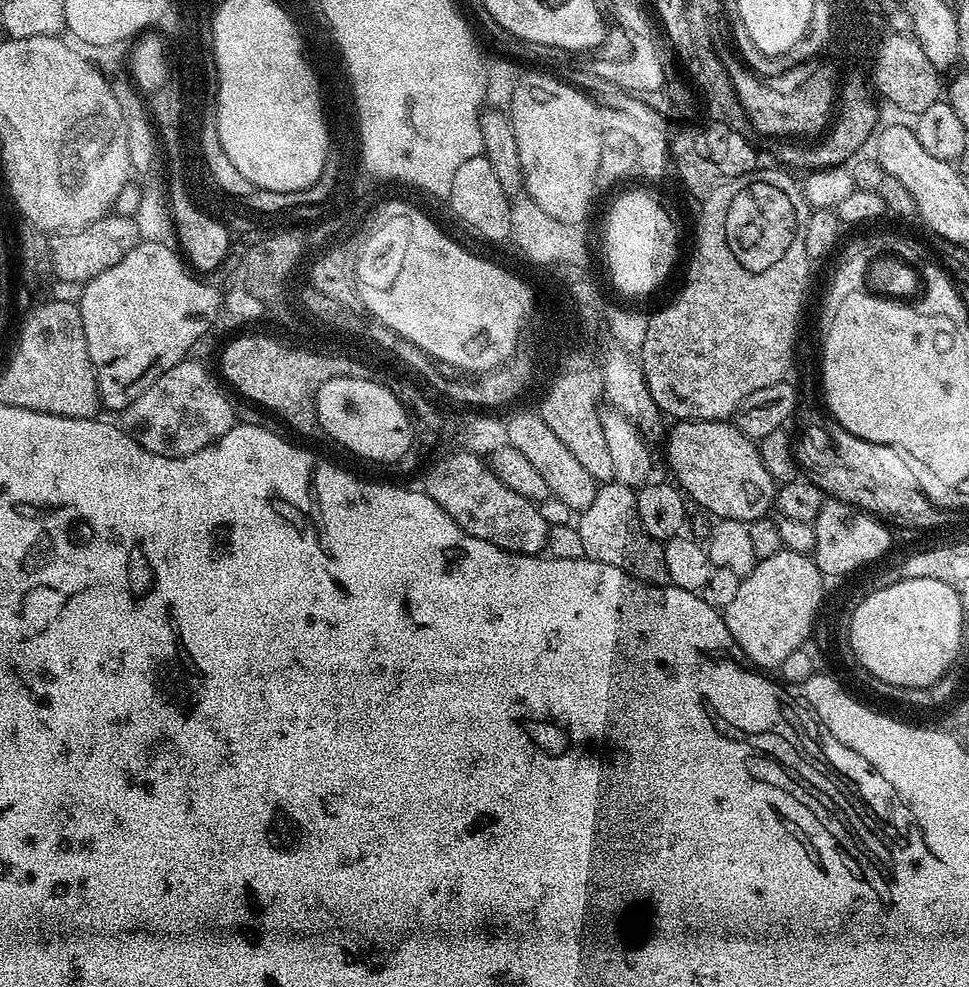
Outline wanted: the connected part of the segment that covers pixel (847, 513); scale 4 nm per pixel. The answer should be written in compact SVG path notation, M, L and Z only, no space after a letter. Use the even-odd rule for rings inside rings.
M828 502L818 514L814 525L816 529L814 559L825 577L844 576L847 572L852 572L855 568L864 568L887 554L888 547L892 544L892 536L875 515L867 516L866 512L850 504Z

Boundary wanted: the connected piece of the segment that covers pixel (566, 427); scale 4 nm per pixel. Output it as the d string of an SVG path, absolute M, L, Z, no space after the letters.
M564 376L564 380L560 380L560 384L564 384L564 392L547 392L543 393L544 401L538 405L538 411L541 418L546 422L546 426L550 426L550 430L554 430L554 434L558 439L566 445L566 450L570 450L570 454L574 454L574 458L578 458L578 463L593 476L597 482L608 482L614 477L613 459L610 458L609 447L606 444L605 431L600 421L601 409L596 408L596 399L601 399L602 389L604 387L603 376L596 380L596 376Z

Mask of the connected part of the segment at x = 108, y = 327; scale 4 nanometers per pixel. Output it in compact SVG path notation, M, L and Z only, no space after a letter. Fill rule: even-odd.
M141 242L122 258L122 262L83 285L81 292L84 293L78 299L86 350L96 371L100 402L116 414L123 413L163 372L185 359L190 346L202 335L211 333L217 320L216 293L219 290L212 292L201 287L185 261L173 252L164 244Z

